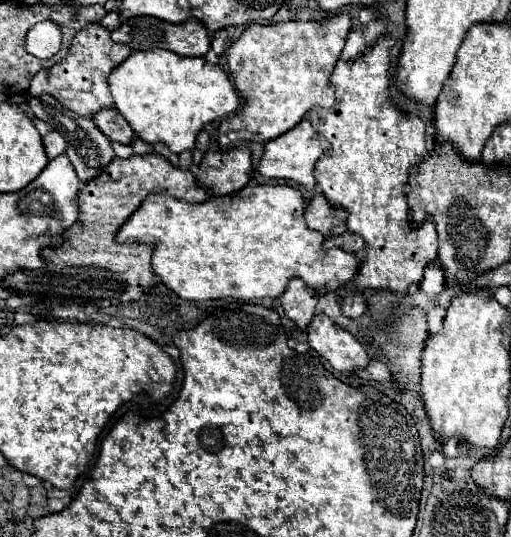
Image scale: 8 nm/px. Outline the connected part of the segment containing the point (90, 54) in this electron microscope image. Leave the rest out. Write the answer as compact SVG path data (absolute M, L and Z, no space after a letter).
M88 24L72 40L70 54L60 64L52 66L48 70L40 70L32 78L28 92L30 92L30 96L50 94L64 108L68 108L84 118L90 118L104 108L114 108L114 100L112 100L110 86L108 86L108 76L130 54L132 54L132 48L128 44L114 42L106 28L102 28L100 24Z

